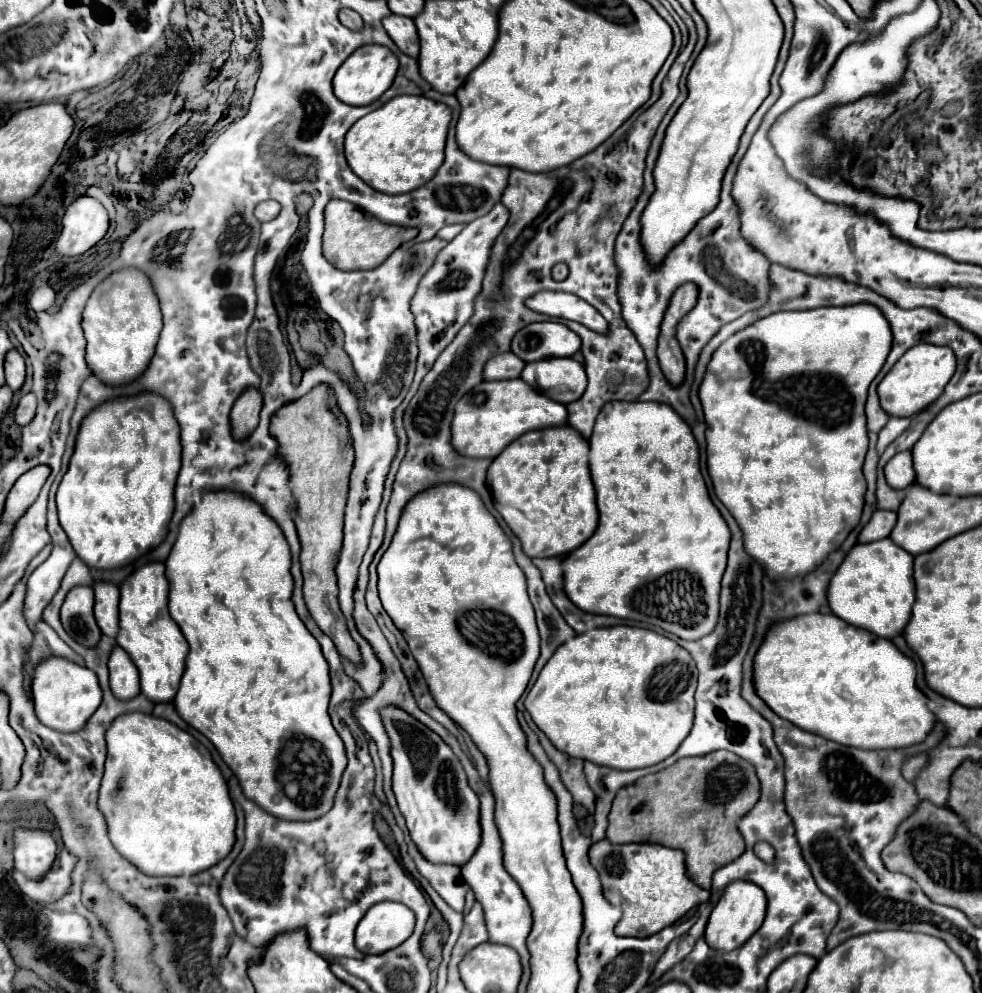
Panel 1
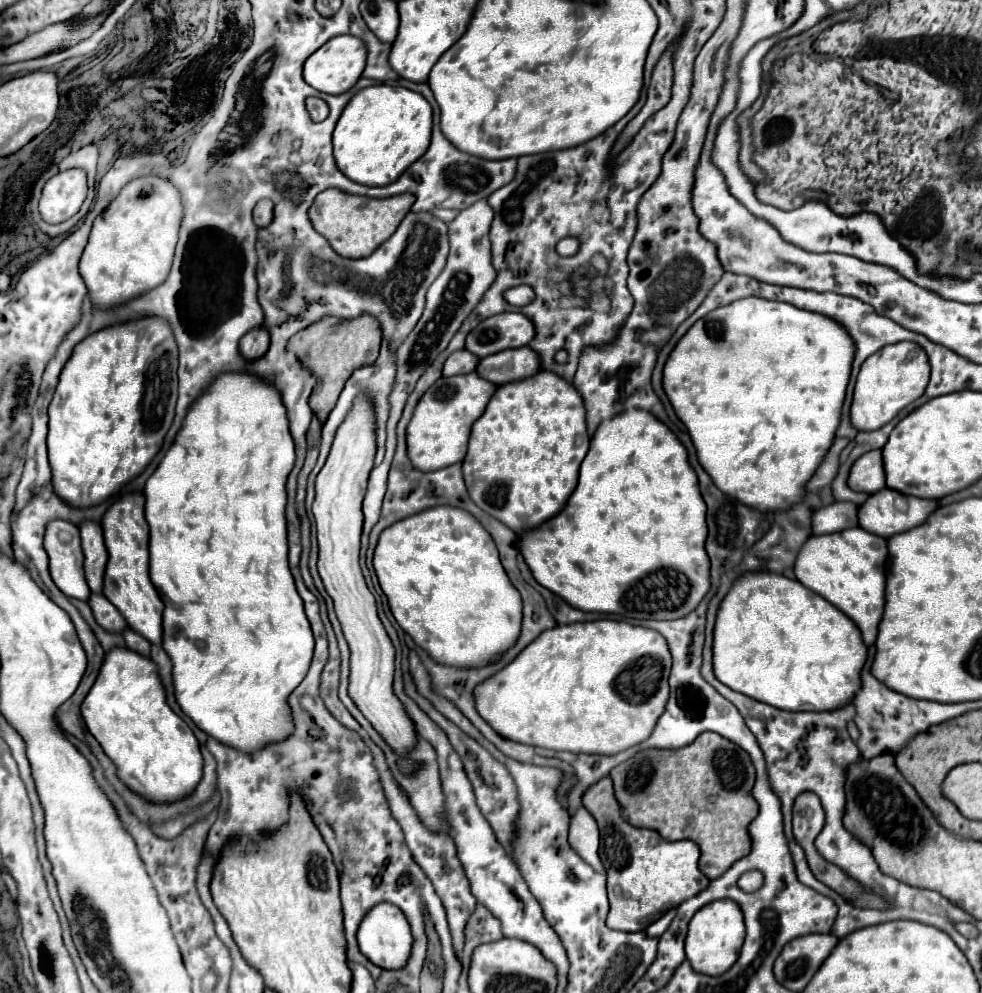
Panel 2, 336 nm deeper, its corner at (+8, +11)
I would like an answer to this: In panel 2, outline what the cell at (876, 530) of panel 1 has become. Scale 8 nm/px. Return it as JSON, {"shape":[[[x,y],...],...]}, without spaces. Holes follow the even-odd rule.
{"shape":[[[834,502],[814,512],[812,530],[814,534],[832,534],[846,528],[858,526],[858,506],[852,502]]]}

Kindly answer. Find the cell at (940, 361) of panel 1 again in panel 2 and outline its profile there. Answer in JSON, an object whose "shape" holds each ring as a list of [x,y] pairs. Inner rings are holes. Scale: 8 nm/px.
{"shape":[[[900,342],[900,344],[884,346],[882,350],[872,354],[860,368],[856,388],[854,388],[852,408],[850,408],[852,424],[858,430],[882,428],[900,410],[904,410],[908,404],[920,398],[928,382],[930,382],[930,362],[922,346],[916,346],[914,342]]]}

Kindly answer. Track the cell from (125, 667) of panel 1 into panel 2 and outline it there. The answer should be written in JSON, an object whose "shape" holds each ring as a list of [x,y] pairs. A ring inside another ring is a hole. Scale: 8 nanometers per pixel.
{"shape":[[[90,594],[88,604],[90,604],[92,612],[94,612],[96,622],[104,630],[114,632],[114,634],[122,634],[126,630],[126,620],[120,618],[120,612],[102,594]]]}

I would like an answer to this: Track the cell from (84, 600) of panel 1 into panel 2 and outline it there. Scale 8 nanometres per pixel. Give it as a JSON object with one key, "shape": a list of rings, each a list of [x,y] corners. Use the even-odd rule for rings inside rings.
{"shape":[[[54,520],[48,524],[44,548],[50,556],[50,576],[54,584],[68,596],[86,602],[90,596],[84,572],[82,572],[82,546],[80,532],[74,524]]]}

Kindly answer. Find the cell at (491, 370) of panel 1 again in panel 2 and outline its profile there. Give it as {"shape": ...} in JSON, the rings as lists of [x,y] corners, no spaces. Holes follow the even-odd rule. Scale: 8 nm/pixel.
{"shape":[[[458,350],[454,354],[448,356],[448,360],[444,362],[444,376],[456,376],[456,374],[468,374],[474,372],[478,366],[478,358],[476,354],[468,354],[468,350]]]}

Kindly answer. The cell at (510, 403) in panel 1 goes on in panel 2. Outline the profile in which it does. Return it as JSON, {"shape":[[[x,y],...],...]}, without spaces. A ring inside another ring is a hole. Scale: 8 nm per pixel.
{"shape":[[[476,372],[450,378],[442,376],[434,386],[430,386],[420,398],[408,424],[408,458],[412,464],[422,472],[430,472],[462,462],[468,450],[472,424],[484,414],[496,388],[494,382],[488,382]]]}

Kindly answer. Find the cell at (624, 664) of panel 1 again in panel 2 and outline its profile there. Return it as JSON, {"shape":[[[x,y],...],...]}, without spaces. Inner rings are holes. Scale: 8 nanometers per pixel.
{"shape":[[[618,620],[564,624],[544,630],[544,634],[524,648],[512,664],[480,684],[476,688],[476,710],[500,736],[512,738],[514,742],[610,756],[642,744],[652,734],[668,702],[670,670],[672,654],[668,642],[656,630]]]}

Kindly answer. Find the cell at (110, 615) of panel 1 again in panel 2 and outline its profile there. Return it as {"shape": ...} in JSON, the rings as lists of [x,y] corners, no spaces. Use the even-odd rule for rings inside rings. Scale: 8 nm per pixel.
{"shape":[[[94,522],[80,524],[80,536],[82,536],[82,550],[84,550],[84,574],[90,590],[94,594],[102,594],[102,582],[104,582],[104,570],[108,552],[104,546],[102,528]]]}

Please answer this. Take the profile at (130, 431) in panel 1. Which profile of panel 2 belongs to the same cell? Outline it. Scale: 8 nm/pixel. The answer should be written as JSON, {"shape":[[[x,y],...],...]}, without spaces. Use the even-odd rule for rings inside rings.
{"shape":[[[146,318],[146,320],[138,320],[138,322],[128,322],[122,326],[110,326],[106,330],[100,330],[88,338],[84,338],[80,342],[80,346],[74,348],[72,358],[68,360],[68,364],[64,366],[62,374],[60,374],[60,382],[56,386],[52,404],[48,408],[48,416],[50,416],[50,432],[48,432],[48,456],[50,456],[50,466],[52,466],[52,488],[54,492],[68,504],[68,506],[76,506],[76,508],[90,508],[90,506],[98,506],[102,502],[106,502],[108,498],[112,498],[114,494],[118,494],[128,482],[132,482],[136,476],[140,476],[148,464],[156,458],[156,454],[160,452],[164,438],[174,422],[174,408],[176,408],[176,400],[178,400],[178,346],[174,342],[172,330],[170,326],[160,320],[160,318]]]}

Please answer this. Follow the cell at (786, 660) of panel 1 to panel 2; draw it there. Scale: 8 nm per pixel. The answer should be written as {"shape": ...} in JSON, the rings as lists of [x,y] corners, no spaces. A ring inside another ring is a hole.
{"shape":[[[756,572],[740,576],[720,604],[714,628],[714,674],[722,684],[778,710],[838,710],[852,702],[862,688],[862,666],[868,648],[856,624],[828,600],[780,574]]]}

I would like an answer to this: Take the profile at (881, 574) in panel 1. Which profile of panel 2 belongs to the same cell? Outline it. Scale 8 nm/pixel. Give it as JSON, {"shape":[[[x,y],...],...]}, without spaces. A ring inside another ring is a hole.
{"shape":[[[848,528],[834,534],[812,536],[800,548],[794,574],[812,592],[842,610],[860,628],[866,646],[876,642],[876,626],[884,614],[884,574],[888,566],[888,542],[864,528]]]}

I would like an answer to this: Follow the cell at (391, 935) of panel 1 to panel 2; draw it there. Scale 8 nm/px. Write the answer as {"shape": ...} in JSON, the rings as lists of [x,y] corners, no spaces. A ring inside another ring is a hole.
{"shape":[[[388,902],[376,904],[372,910],[368,910],[368,914],[364,916],[364,920],[358,926],[358,946],[360,952],[374,962],[380,968],[388,968],[388,970],[398,970],[406,964],[410,948],[412,948],[412,934],[410,934],[410,926],[406,922],[404,912]]]}

